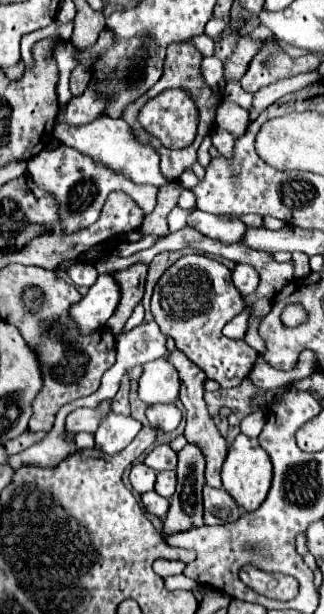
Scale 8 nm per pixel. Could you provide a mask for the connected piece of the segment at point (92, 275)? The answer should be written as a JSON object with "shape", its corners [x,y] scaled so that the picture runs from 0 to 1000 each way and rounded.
{"shape":[[[238,427],[238,430],[225,430],[225,433],[213,433],[207,436],[207,450],[225,456],[225,463],[231,466],[281,466],[293,456],[299,456],[299,440],[281,433],[281,430],[269,430],[269,427]]]}

